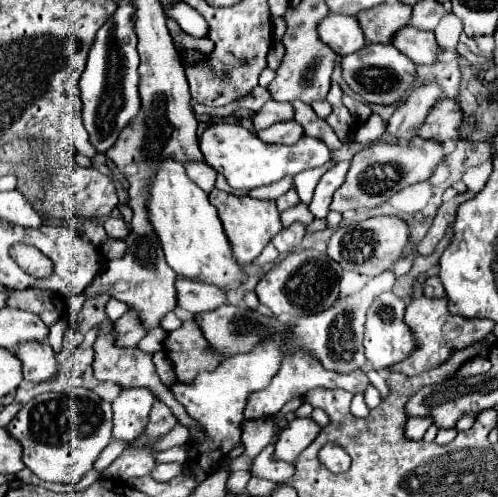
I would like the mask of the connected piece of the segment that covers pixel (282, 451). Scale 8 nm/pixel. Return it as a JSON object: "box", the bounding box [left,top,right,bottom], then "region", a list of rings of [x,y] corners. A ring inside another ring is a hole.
{"box":[273,417,321,463],"region":[[[309,417],[303,419],[293,419],[279,435],[275,441],[275,451],[273,459],[275,461],[285,461],[285,463],[295,463],[295,457],[301,455],[309,447],[309,443],[317,437],[321,427],[311,421]]]}

